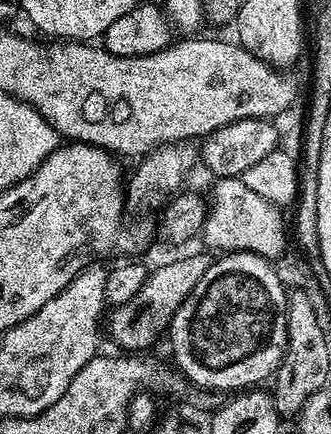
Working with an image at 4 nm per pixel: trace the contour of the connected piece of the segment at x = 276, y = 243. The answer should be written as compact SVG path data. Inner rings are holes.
M225 176L219 177L214 183L215 186L212 190L212 200L210 196L209 207L208 207L208 216L204 220L204 227L202 229L202 237L204 236L205 242L212 248L218 249L218 252L222 251L223 253L229 252L257 252L260 256L263 256L265 260L269 262L276 262L276 259L279 258L280 255L283 254L284 251L287 250L288 244L290 248L290 232L289 229L286 227L286 220L284 224L284 216L279 207L275 204L271 204L270 202L266 202L264 198L258 198L258 194L254 194L254 190L250 190L246 186L246 182L242 178L237 178L234 176Z

